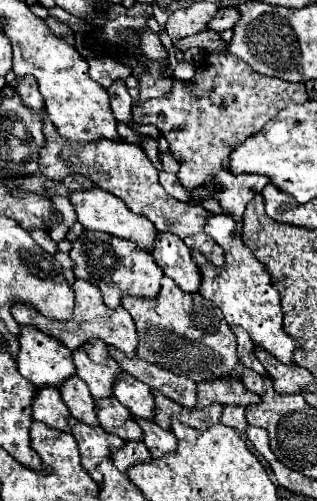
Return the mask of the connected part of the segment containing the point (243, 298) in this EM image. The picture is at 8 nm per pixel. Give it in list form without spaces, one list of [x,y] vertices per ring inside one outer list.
[[[210,214],[204,224],[204,232],[224,248],[224,266],[214,266],[210,260],[204,258],[204,254],[192,250],[192,260],[202,272],[202,282],[198,292],[206,300],[212,300],[224,312],[226,322],[230,326],[242,326],[250,334],[250,338],[256,344],[260,344],[266,352],[270,352],[276,360],[284,364],[292,364],[294,342],[282,328],[282,306],[280,306],[278,290],[272,286],[264,266],[244,246],[240,238],[240,228],[228,216]]]

